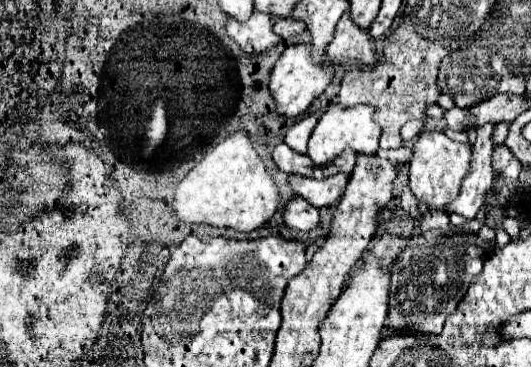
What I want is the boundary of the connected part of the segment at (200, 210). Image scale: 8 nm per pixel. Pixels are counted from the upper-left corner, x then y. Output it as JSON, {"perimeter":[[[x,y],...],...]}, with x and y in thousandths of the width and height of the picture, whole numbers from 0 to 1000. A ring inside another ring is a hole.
{"perimeter":[[[439,360],[412,387],[333,501],[326,578],[348,610],[390,610],[446,632],[492,621],[522,572],[522,507],[499,463],[495,436],[473,398],[465,360]]]}

